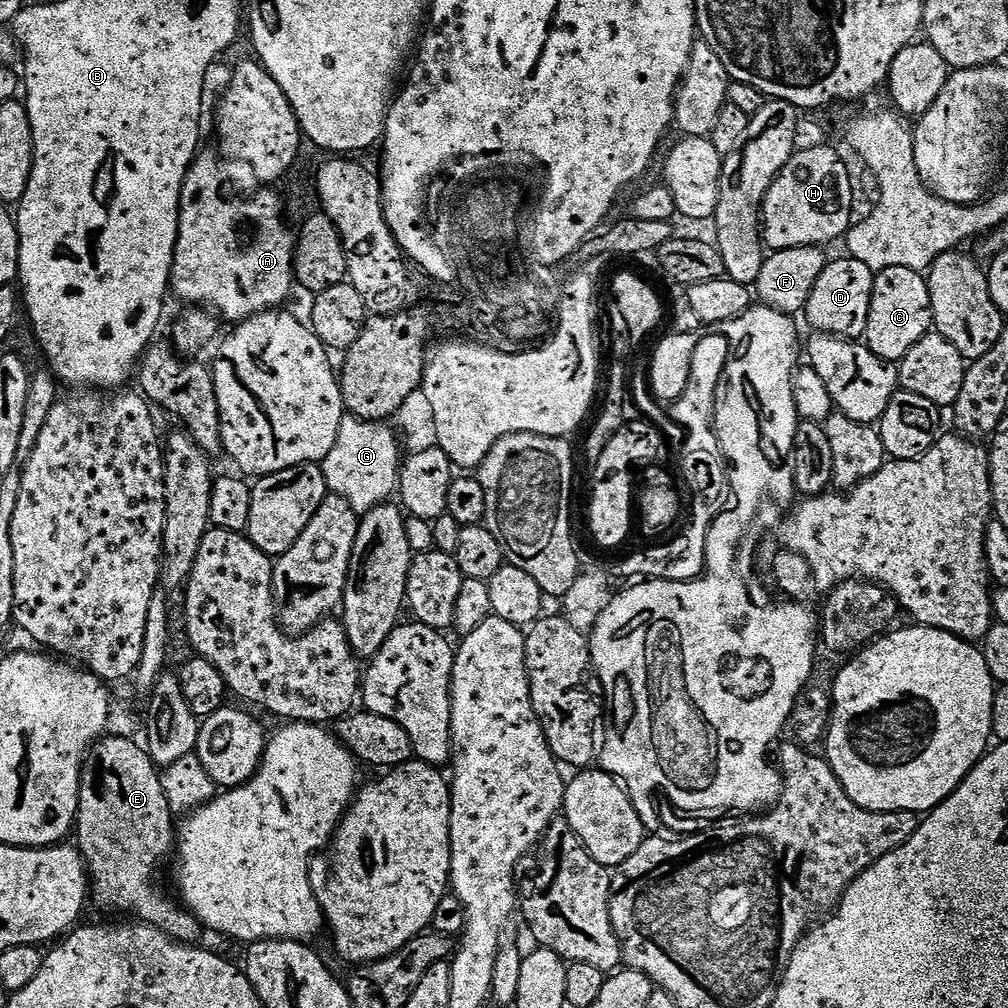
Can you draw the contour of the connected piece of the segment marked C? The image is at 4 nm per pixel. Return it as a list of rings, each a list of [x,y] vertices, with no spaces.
[[[891,266],[890,269],[875,273],[868,325],[863,339],[879,360],[898,362],[923,336],[928,335],[932,327],[928,281],[921,273],[903,266]]]

